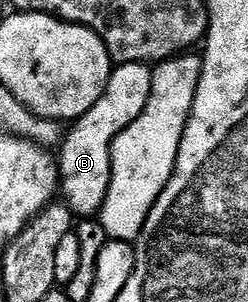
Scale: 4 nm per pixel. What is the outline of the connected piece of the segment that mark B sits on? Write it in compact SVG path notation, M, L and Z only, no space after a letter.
M125 62L117 65L112 71L107 88L104 89L104 95L94 104L94 108L89 114L83 114L75 123L76 126L68 134L68 139L63 139L64 147L58 154L58 178L62 183L62 194L64 190L63 201L72 211L73 215L90 214L96 216L99 208L103 205L108 194L108 182L111 181L111 146L114 140L114 134L107 130L108 118L104 114L128 114L135 116L144 111L144 105L148 102L148 97L152 91L152 71L151 65L142 62Z

